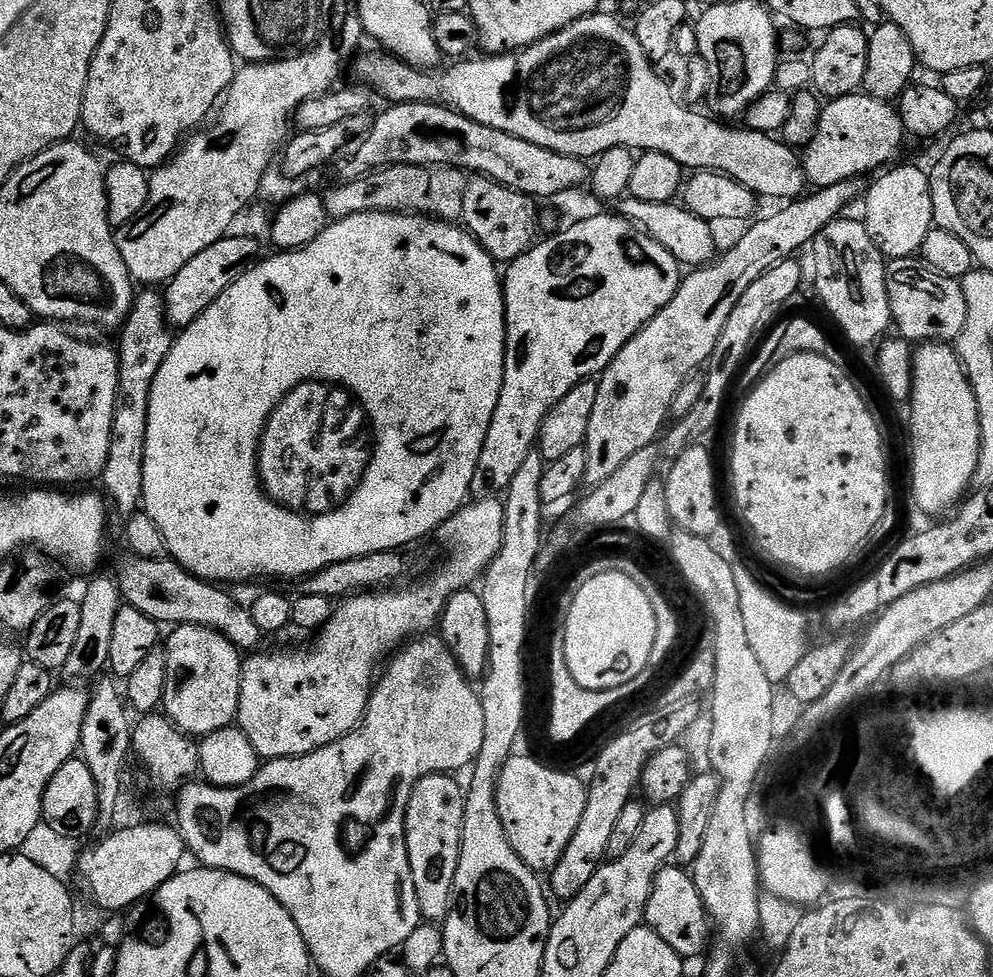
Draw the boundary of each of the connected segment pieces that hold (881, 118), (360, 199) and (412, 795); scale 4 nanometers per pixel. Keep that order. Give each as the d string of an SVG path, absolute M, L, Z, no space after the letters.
M867 94L828 100L818 122L818 134L814 134L802 152L807 183L816 188L825 188L838 182L855 181L856 176L866 175L871 168L883 169L903 140L906 140L904 123L895 103Z
M396 164L393 168L381 168L358 180L341 183L341 188L332 188L323 193L324 206L332 220L341 220L350 214L359 212L407 212L423 214L433 218L455 221L462 214L462 194L465 190L465 173L458 168L427 168L426 166L410 166Z
M448 774L424 776L408 793L404 806L404 841L408 847L410 870L414 880L414 890L420 915L425 921L440 922L448 913L450 902L450 886L454 882L454 874L458 870L460 857L460 835L464 825L464 792L455 784L453 777Z

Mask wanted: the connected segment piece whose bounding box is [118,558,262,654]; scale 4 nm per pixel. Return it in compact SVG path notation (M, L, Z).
M128 558L120 568L118 583L123 603L134 610L142 610L142 614L146 614L161 626L197 624L221 632L244 654L255 653L261 647L262 633L258 630L258 626L254 626L251 611L245 605L243 608L242 605L236 604L235 598L228 593L231 591L212 582L197 580L171 558L162 560Z

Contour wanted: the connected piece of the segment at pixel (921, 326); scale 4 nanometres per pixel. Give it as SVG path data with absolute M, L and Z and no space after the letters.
M916 258L888 260L886 264L886 294L890 298L890 310L895 331L909 342L921 344L952 344L966 326L966 294L962 294L960 281L938 274L933 268Z

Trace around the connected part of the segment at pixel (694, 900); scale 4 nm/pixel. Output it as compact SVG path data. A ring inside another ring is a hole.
M665 866L658 870L658 874L652 883L650 896L646 902L643 923L647 927L652 928L654 934L658 934L658 938L662 938L662 942L666 942L666 946L670 946L670 950L674 950L681 958L700 955L700 957L703 957L706 949L709 947L710 921L708 912L704 908L704 903L698 894L695 882L693 882L691 875L683 867Z

